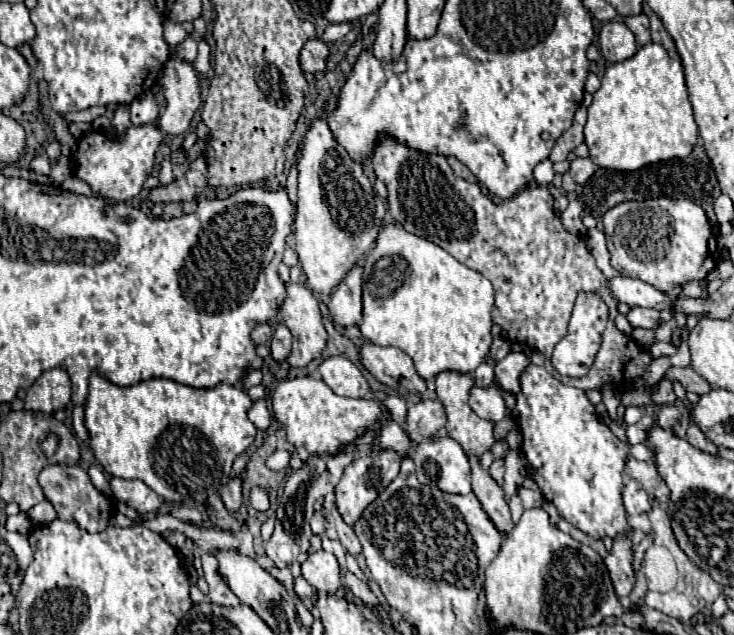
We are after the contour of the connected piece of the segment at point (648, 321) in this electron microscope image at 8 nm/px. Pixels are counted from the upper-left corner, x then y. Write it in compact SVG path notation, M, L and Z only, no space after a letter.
M630 308L630 312L626 314L628 322L634 326L634 328L654 328L658 324L658 318L660 318L660 312L654 310L654 308Z

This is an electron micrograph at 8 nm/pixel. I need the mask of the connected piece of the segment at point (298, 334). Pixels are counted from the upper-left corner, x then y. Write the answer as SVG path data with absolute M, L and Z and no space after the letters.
M302 282L298 284L290 284L286 286L288 290L288 296L284 300L284 304L280 306L280 320L290 328L292 336L294 336L294 349L289 358L286 361L290 366L296 368L304 368L308 366L308 362L312 362L314 358L320 358L320 354L324 352L326 348L326 340L328 340L328 334L324 330L324 324L322 324L322 316L320 316L320 308L318 308L318 300L314 298L312 290L306 288Z

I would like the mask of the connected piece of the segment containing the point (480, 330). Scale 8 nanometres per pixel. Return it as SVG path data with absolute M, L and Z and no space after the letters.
M388 224L380 230L378 238L376 238L376 246L368 252L366 256L366 262L364 262L364 292L362 292L362 300L364 300L364 316L362 316L362 322L360 322L360 330L364 334L366 340L378 344L378 346L394 346L394 348L400 348L404 350L412 360L414 360L414 366L416 366L416 372L424 378L424 380L434 380L440 372L460 372L460 374L470 374L474 372L480 364L484 364L484 360L488 358L490 354L490 346L492 346L492 318L490 318L490 310L494 306L494 290L492 290L492 284L486 276L482 276L480 272L464 266L462 262L458 262L454 256L450 256L446 250L442 250L438 244L434 242L428 242L416 234L410 234L406 232L400 224Z

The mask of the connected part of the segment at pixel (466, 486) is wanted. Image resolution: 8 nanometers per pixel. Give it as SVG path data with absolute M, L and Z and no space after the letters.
M438 438L438 440L422 440L414 452L410 454L414 464L416 464L416 472L418 472L418 480L422 484L428 484L428 486L438 486L442 492L448 492L448 494L470 494L472 488L470 488L470 464L468 464L468 458L462 450L462 446L452 440L452 438Z

